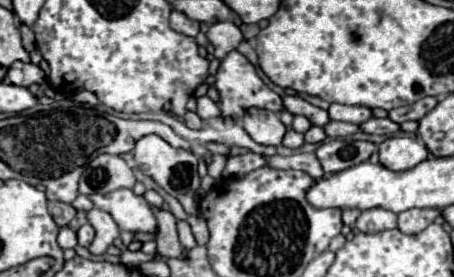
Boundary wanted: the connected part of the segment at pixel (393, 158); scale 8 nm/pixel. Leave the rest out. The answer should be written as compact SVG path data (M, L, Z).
M389 137L379 145L379 161L391 171L407 171L429 155L427 147L413 137Z

